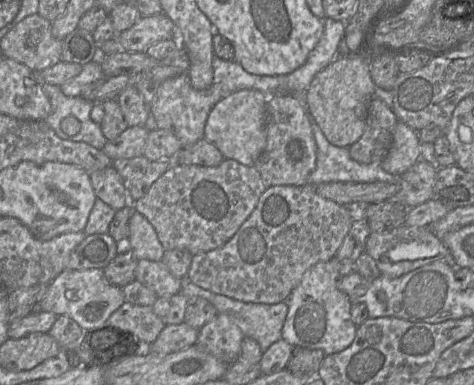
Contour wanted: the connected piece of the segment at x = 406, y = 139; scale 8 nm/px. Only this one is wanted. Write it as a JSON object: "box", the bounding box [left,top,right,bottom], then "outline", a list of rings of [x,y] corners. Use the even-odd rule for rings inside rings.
{"box":[380,122,421,176],"outline":[[[397,122],[391,147],[380,163],[382,168],[398,176],[421,159],[419,136],[403,122]]]}

